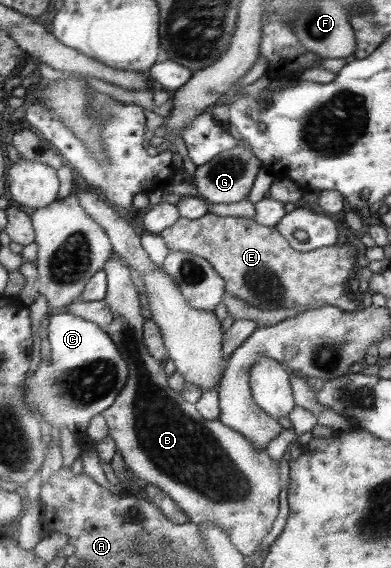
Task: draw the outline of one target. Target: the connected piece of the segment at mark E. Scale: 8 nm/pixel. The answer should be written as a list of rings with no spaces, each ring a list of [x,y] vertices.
[[[205,213],[198,219],[179,217],[173,226],[165,228],[160,235],[170,252],[180,250],[204,258],[225,281],[226,292],[261,310],[298,308],[308,311],[331,305],[346,311],[345,282],[355,266],[355,259],[361,252],[359,246],[351,242],[351,237],[346,243],[340,245],[299,252],[282,233],[273,227],[258,224],[254,219],[247,217],[224,217],[211,213]]]

